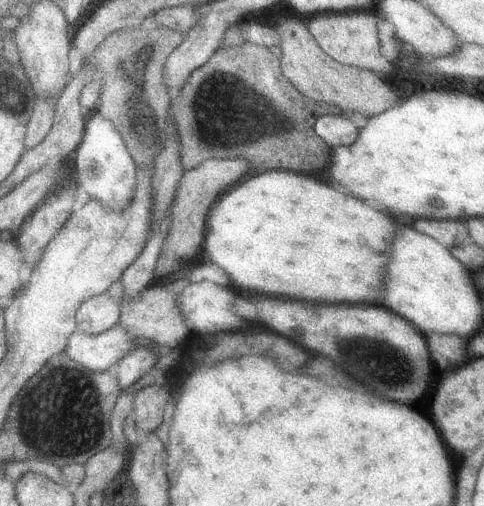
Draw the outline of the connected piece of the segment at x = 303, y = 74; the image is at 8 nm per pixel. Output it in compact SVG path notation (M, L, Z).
M289 17L279 19L277 31L283 35L281 37L281 49L283 49L281 59L283 59L283 67L285 67L285 77L307 99L337 105L343 109L345 115L361 113L365 119L371 119L375 115L381 115L381 113L405 103L391 87L391 81L379 79L379 75L369 69L343 65L337 59L333 59L327 51L323 51L323 47L311 33L311 25L307 21L289 19Z

